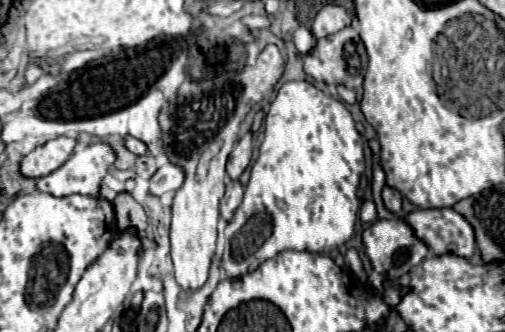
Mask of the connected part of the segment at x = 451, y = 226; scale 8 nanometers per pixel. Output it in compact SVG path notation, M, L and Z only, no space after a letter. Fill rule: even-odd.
M452 208L440 210L414 210L404 216L414 236L424 242L436 256L454 254L470 258L474 254L474 230L472 226L454 212Z

